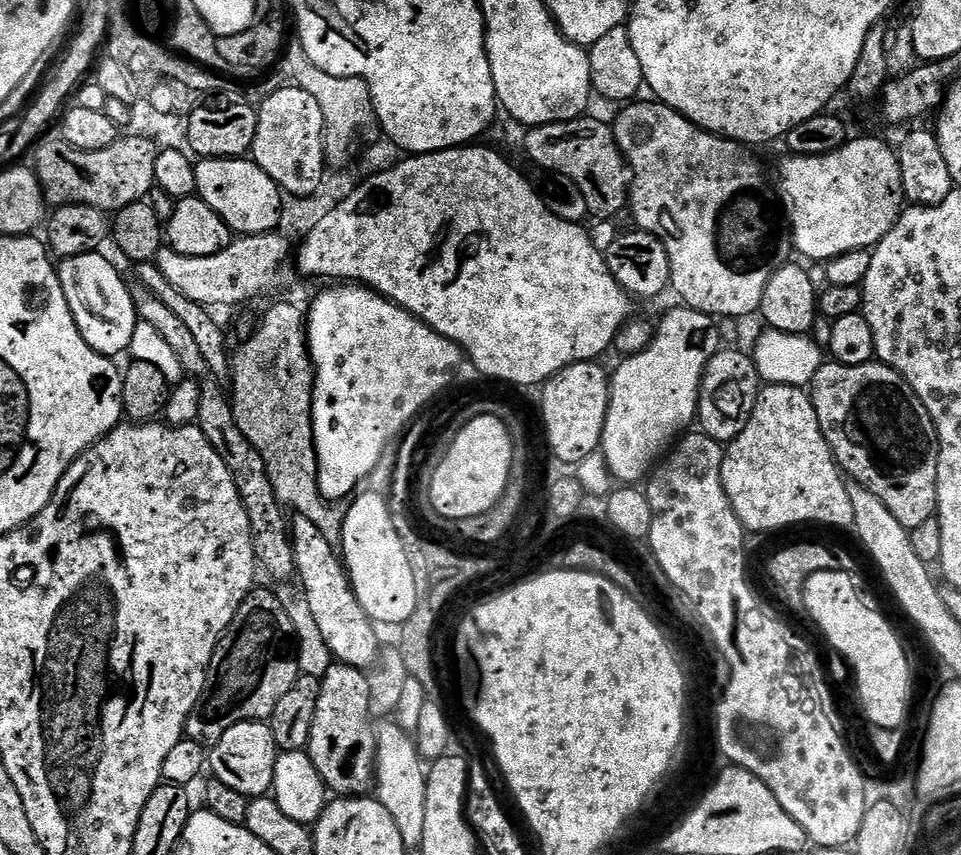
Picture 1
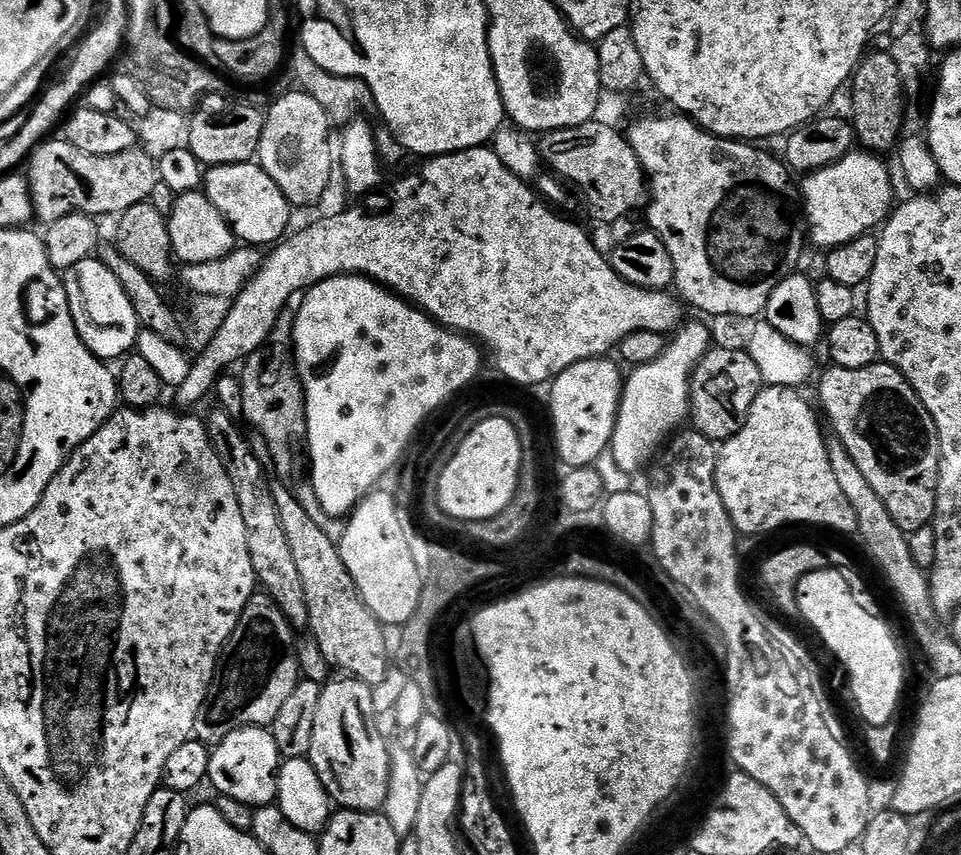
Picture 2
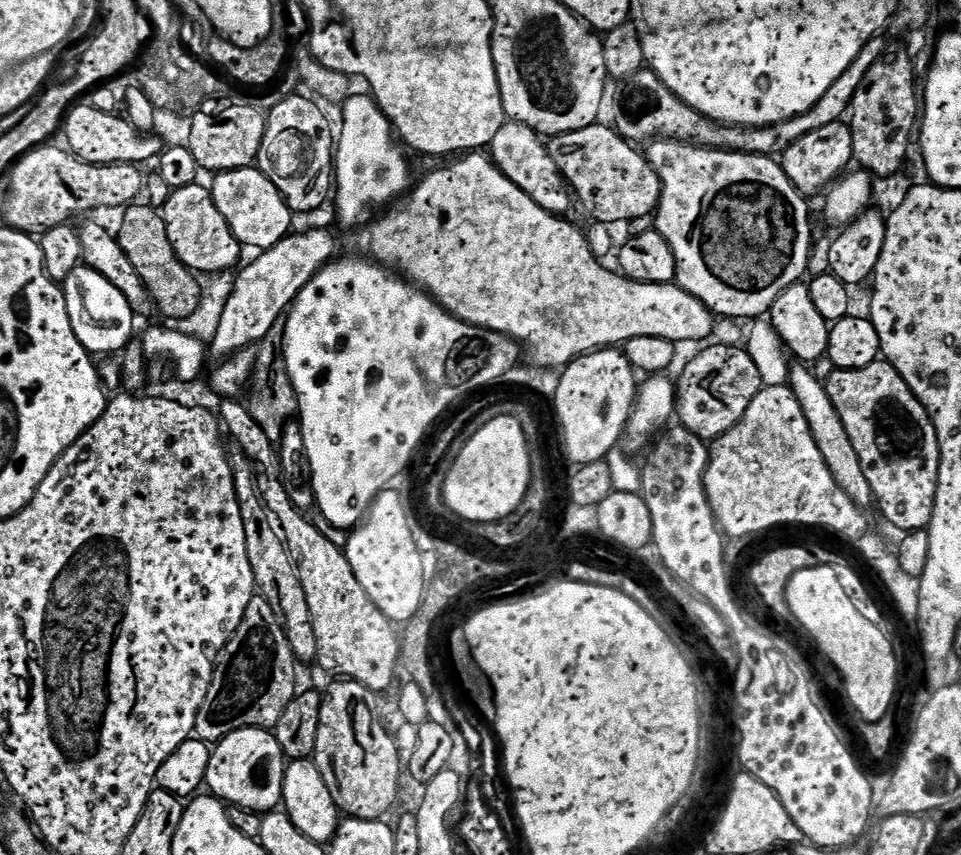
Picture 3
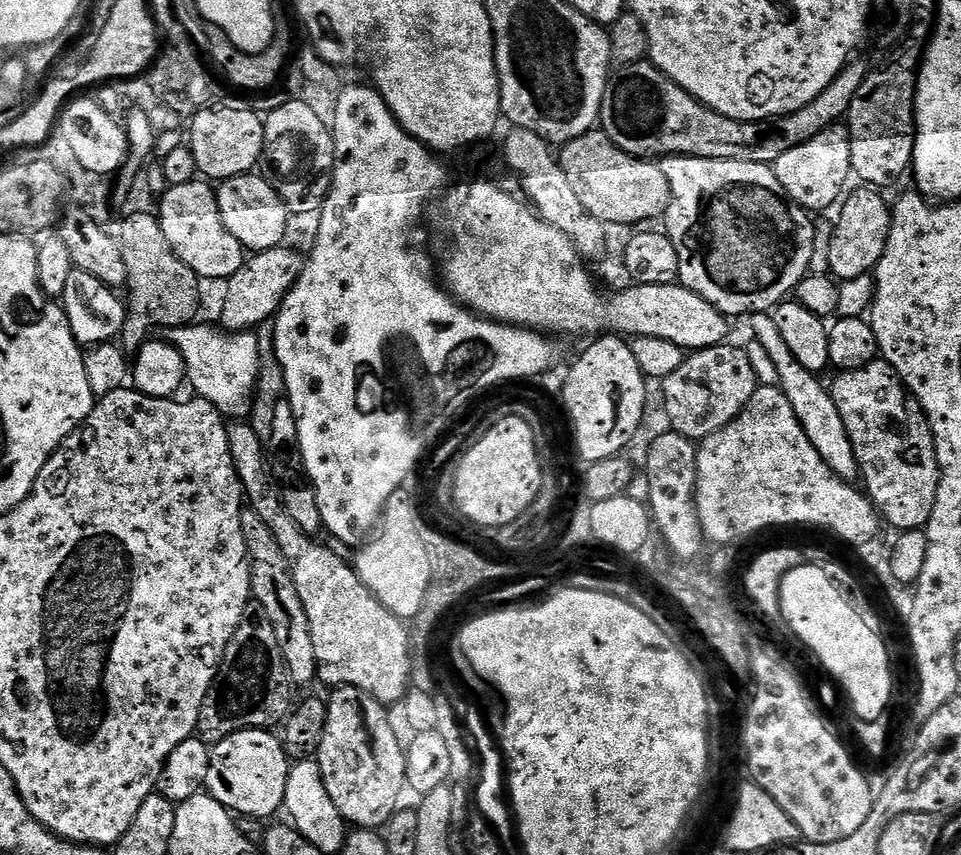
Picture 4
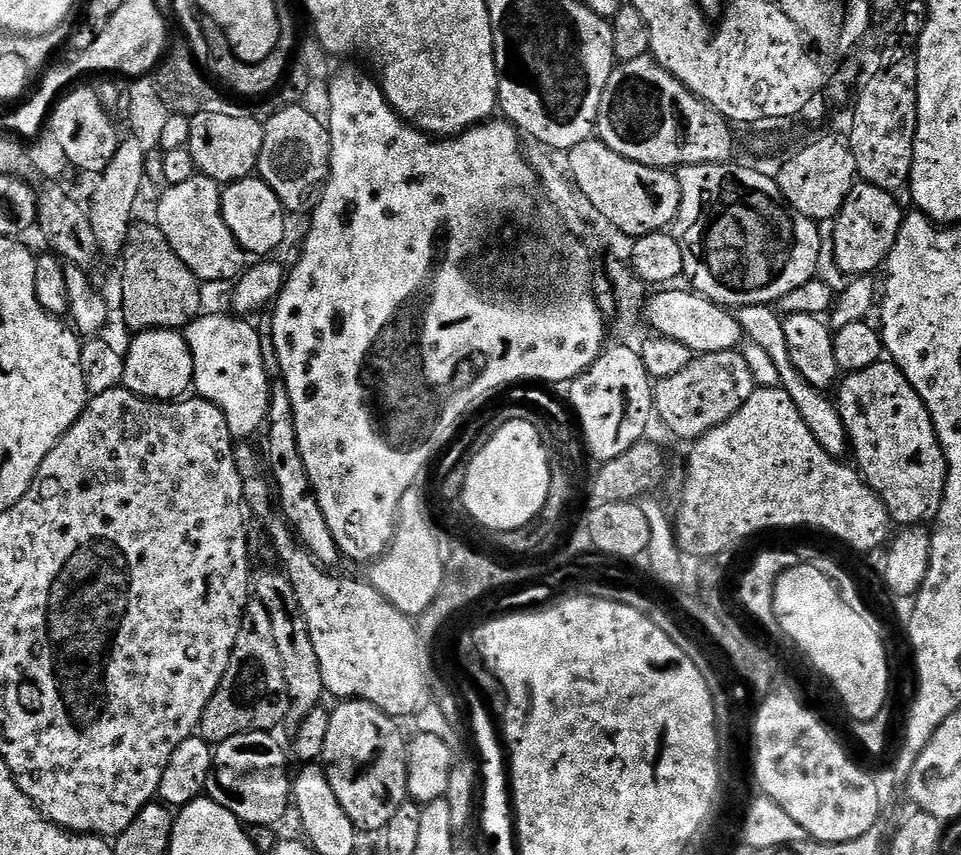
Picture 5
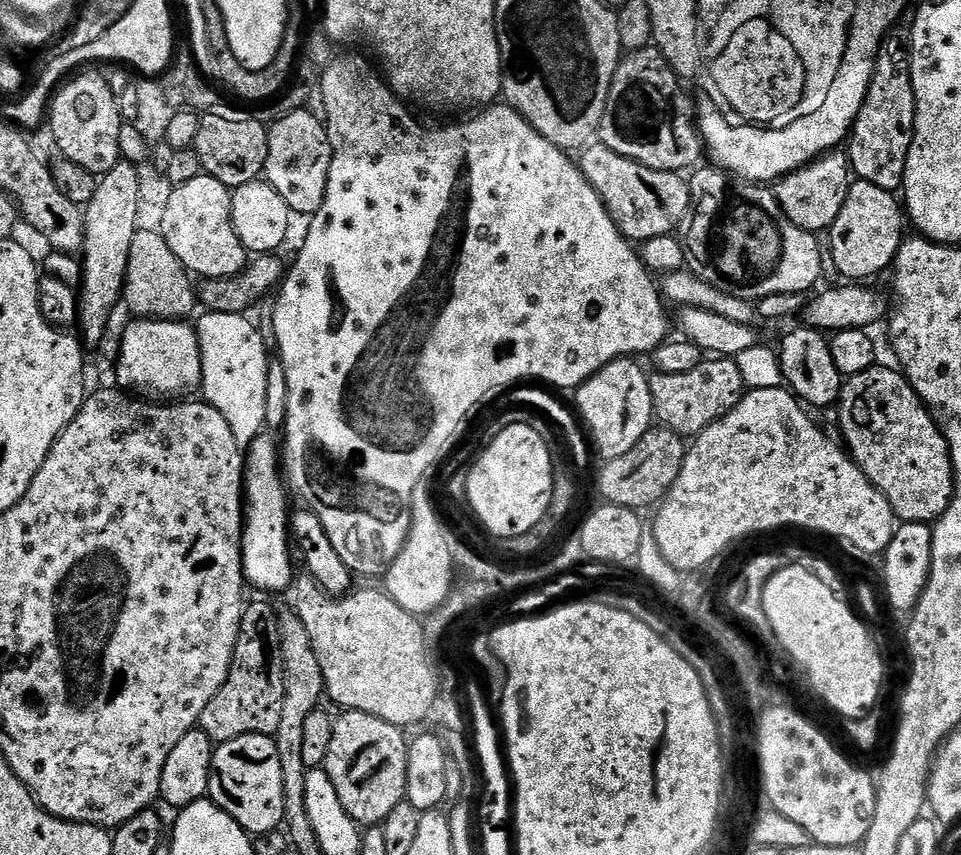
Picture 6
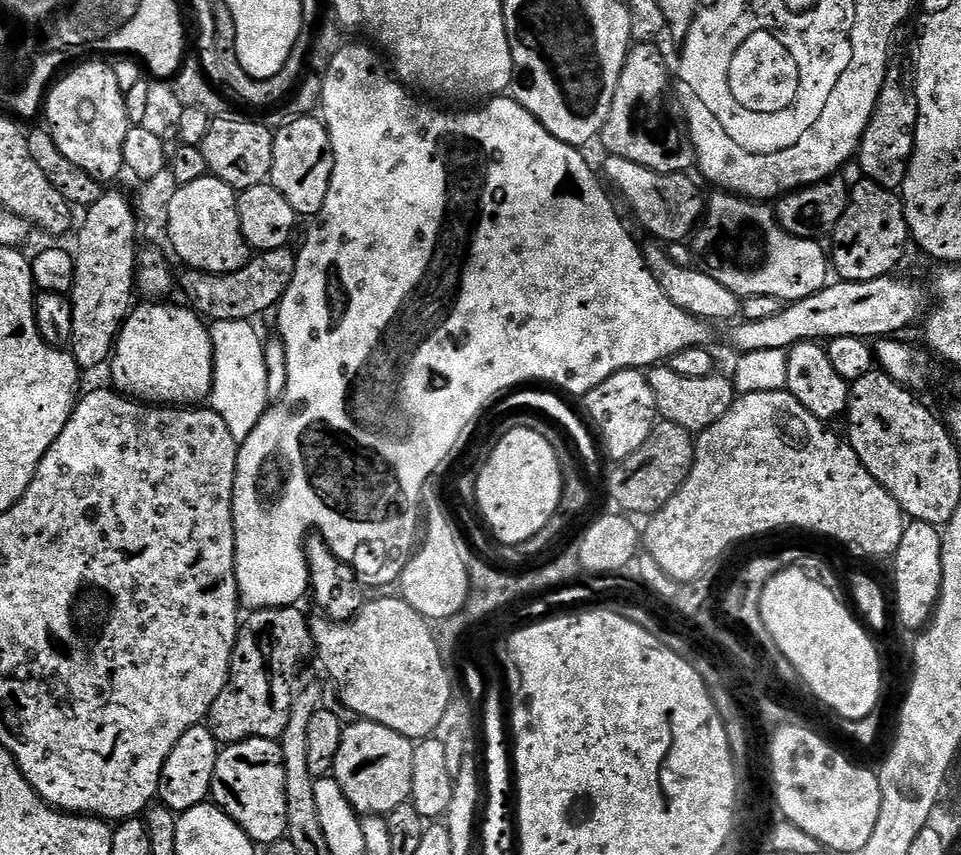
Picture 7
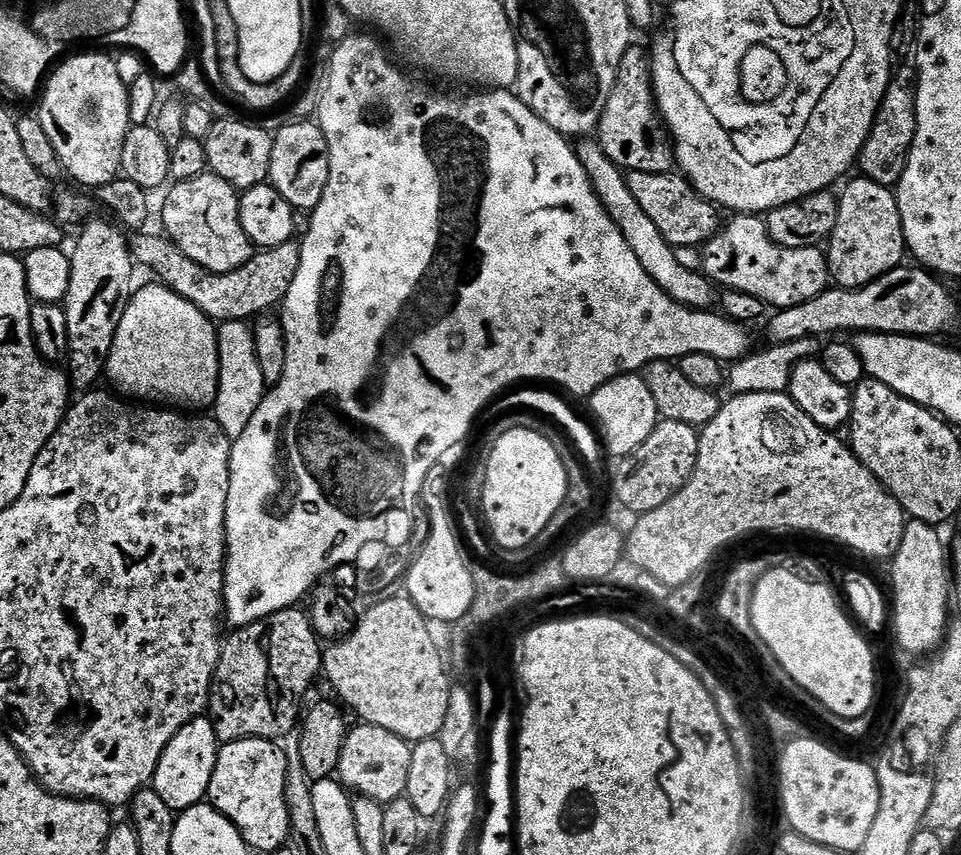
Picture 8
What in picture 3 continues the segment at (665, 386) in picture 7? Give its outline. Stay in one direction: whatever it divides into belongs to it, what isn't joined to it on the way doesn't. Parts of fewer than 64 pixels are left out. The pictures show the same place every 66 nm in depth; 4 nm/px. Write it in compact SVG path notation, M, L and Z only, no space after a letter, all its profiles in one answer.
M712 344L704 348L680 372L676 385L676 410L679 427L698 434L706 442L715 442L726 430L734 430L742 422L742 414L750 407L750 402L758 398L764 389L762 374L754 366L747 347L735 348L732 344Z

